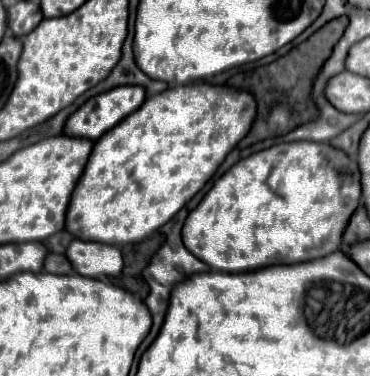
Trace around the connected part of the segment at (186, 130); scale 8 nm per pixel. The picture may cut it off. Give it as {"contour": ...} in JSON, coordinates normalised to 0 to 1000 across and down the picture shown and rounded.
{"contour":[[[527,221],[527,226],[489,226],[489,231],[468,231],[468,237],[446,237],[441,247],[424,247],[414,258],[403,258],[370,295],[359,295],[349,311],[338,311],[327,327],[316,327],[305,343],[295,343],[284,359],[273,359],[273,370],[257,375],[251,402],[235,423],[230,455],[214,471],[192,535],[186,535],[186,556],[181,556],[181,582],[176,582],[176,609],[219,641],[262,641],[262,646],[295,646],[295,652],[343,652],[343,646],[376,646],[386,636],[397,636],[414,614],[424,614],[435,598],[446,598],[586,455],[586,444],[603,434],[608,412],[668,359],[673,348],[673,327],[684,327],[684,295],[695,295],[695,285],[684,285],[684,263],[673,263],[673,253],[662,253],[662,242],[630,242],[630,237],[603,237],[603,231],[581,231],[581,226],[559,226],[559,221]]]}

